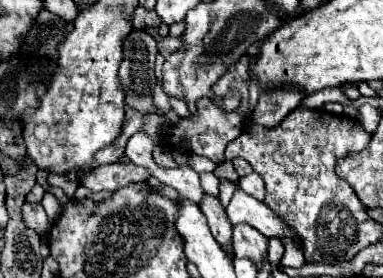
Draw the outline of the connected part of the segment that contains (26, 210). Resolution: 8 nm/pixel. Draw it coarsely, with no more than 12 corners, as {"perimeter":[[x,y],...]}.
{"perimeter":[[24,204],[24,222],[38,234],[50,230],[42,204]]}

